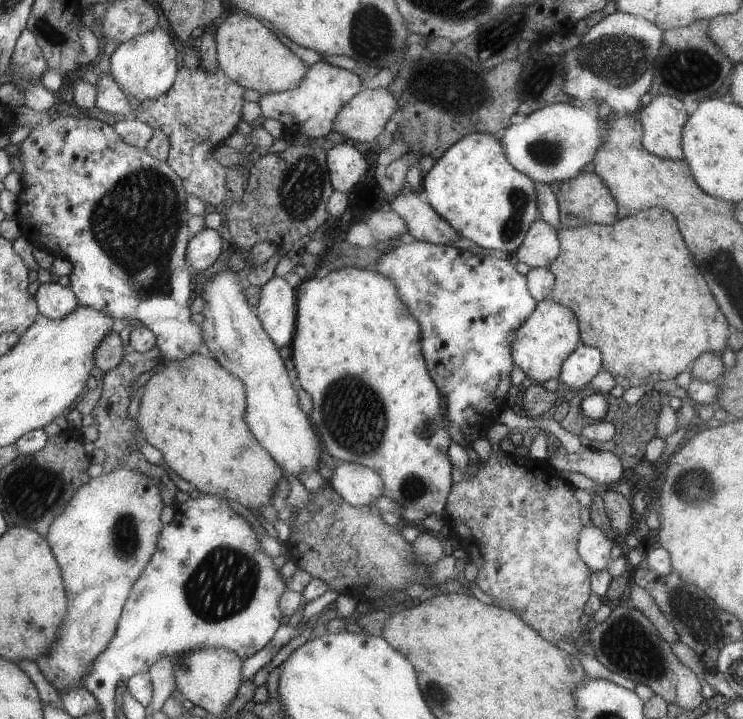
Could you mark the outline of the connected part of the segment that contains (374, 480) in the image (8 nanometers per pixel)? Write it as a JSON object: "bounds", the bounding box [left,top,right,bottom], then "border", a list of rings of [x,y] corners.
{"bounds":[332,464,383,505],"border":[[[340,464],[334,469],[332,488],[351,505],[371,505],[383,496],[383,477],[375,470],[358,464]]]}

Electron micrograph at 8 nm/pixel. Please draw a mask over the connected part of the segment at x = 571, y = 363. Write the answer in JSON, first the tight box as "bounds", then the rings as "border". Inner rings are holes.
{"bounds":[559,344,602,389],"border":[[[580,344],[563,364],[559,378],[568,386],[580,389],[586,387],[602,368],[601,350]]]}

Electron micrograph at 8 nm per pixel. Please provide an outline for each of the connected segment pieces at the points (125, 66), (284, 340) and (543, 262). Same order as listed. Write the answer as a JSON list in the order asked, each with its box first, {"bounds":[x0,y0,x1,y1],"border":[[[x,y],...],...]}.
[{"bounds":[111,25,178,103],"border":[[[159,25],[151,31],[143,32],[133,39],[120,43],[111,54],[112,78],[132,94],[140,103],[162,96],[174,86],[174,74],[178,70],[176,64],[176,46],[172,36]]]},{"bounds":[256,275,298,348],"border":[[[274,275],[260,289],[256,310],[268,336],[275,344],[280,348],[290,345],[298,326],[296,292],[282,276]]]},{"bounds":[516,219,559,269],"border":[[[540,219],[531,224],[522,246],[516,251],[516,258],[533,269],[550,266],[559,254],[557,230]]]}]

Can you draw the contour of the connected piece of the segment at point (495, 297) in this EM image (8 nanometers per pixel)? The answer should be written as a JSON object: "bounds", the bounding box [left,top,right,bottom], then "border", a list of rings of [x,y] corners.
{"bounds":[378,241,536,427],"border":[[[424,241],[400,244],[382,256],[378,273],[395,282],[401,301],[421,324],[423,352],[427,368],[444,395],[445,415],[460,427],[485,424],[504,404],[504,396],[494,396],[500,380],[514,368],[512,344],[516,331],[535,312],[536,299],[526,288],[526,278],[510,262],[485,257],[452,245]]]}

